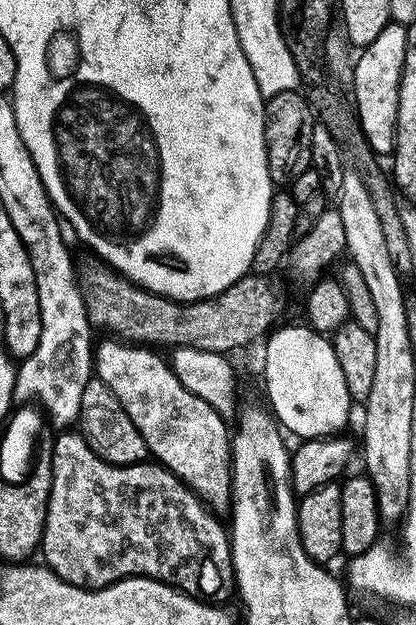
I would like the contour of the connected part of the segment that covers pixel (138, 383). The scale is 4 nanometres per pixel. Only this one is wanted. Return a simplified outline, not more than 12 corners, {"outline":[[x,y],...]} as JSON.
{"outline":[[107,338],[95,376],[150,457],[233,507],[226,417],[156,351]]}

